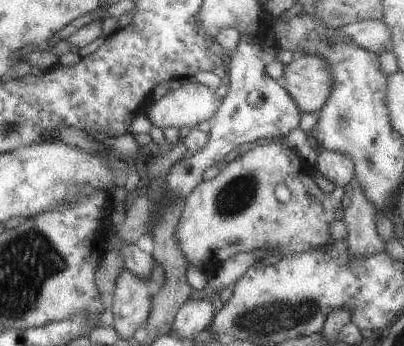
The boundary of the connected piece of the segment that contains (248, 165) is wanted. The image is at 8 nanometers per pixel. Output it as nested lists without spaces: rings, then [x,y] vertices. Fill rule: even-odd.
[[[275,139],[265,141],[265,143],[255,143],[253,147],[247,147],[243,151],[243,155],[229,161],[213,179],[201,181],[185,197],[185,201],[179,209],[179,215],[177,215],[173,239],[185,259],[185,267],[187,269],[193,267],[193,269],[205,273],[207,279],[211,281],[213,275],[217,273],[217,267],[221,267],[225,261],[229,261],[237,255],[243,255],[243,253],[251,253],[251,251],[269,247],[269,249],[279,249],[285,255],[285,253],[299,253],[299,251],[329,243],[331,237],[327,235],[327,225],[331,221],[335,221],[335,217],[333,217],[335,205],[337,207],[343,205],[345,199],[347,199],[347,193],[341,187],[335,189],[333,195],[325,195],[313,183],[313,177],[303,171],[301,157],[287,145],[283,145]],[[277,185],[285,185],[291,193],[291,197],[285,203],[279,203],[275,199]]]

